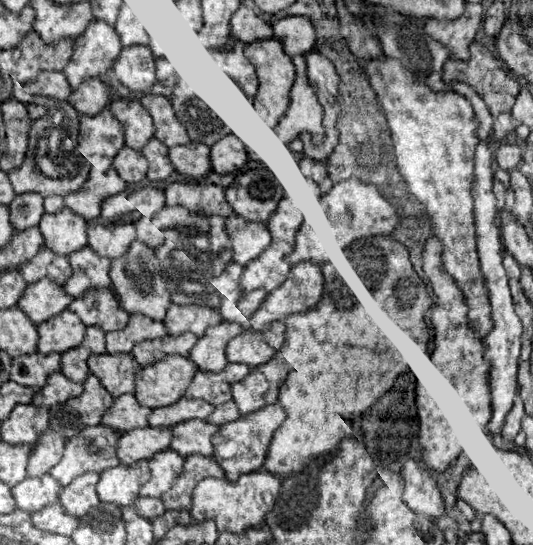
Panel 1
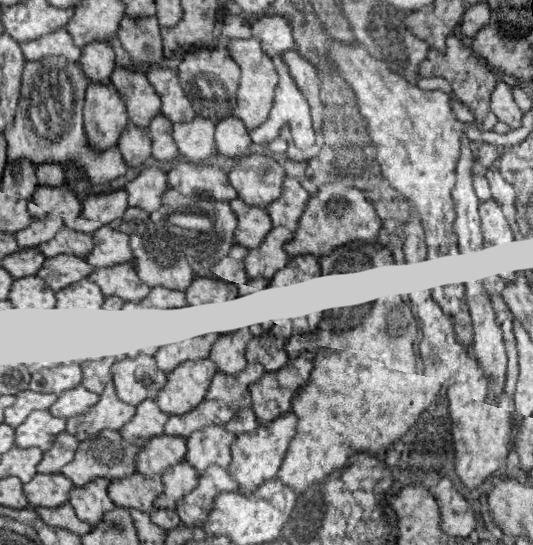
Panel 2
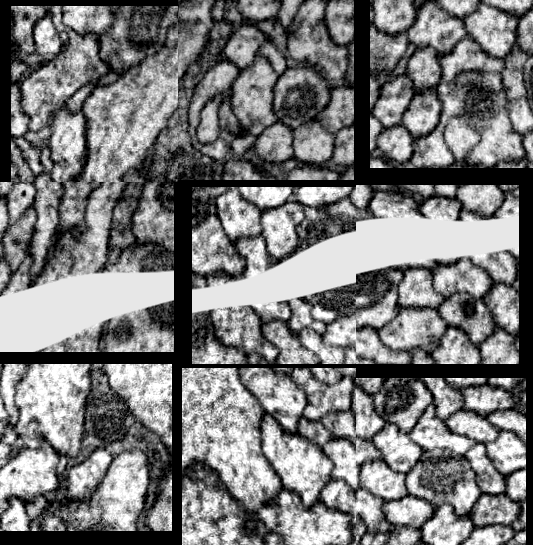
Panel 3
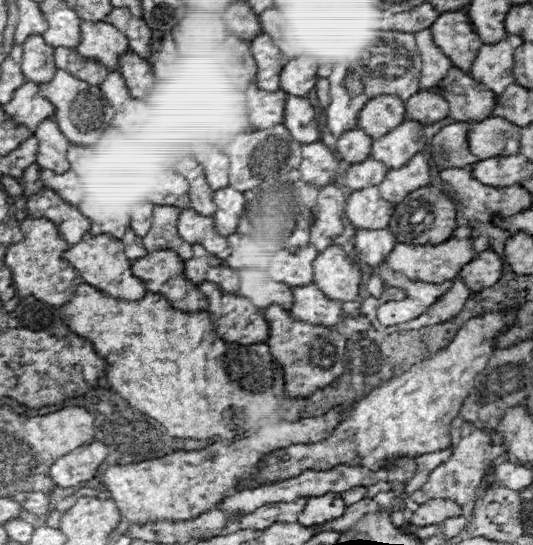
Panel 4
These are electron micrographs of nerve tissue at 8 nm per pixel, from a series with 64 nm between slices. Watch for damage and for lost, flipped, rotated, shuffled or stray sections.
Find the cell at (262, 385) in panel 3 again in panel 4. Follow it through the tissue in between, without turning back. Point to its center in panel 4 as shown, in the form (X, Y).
(164, 273)

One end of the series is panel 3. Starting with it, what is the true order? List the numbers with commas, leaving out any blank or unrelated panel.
3, 4, 2, 1

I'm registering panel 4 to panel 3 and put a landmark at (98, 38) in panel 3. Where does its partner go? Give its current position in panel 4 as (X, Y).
(504, 426)

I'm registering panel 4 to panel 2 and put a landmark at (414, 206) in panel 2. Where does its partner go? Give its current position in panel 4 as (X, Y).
(330, 429)

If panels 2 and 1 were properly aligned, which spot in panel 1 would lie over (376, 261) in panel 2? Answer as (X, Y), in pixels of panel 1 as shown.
(389, 265)

